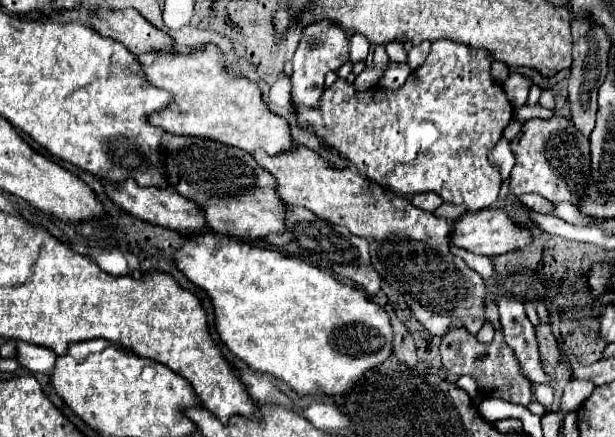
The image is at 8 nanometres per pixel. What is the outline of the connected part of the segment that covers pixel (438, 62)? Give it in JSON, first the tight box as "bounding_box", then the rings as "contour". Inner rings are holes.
{"bounding_box":[293,41,513,211],"contour":[[[435,41],[427,61],[413,71],[405,85],[391,91],[383,87],[371,87],[357,91],[353,83],[337,77],[319,99],[319,107],[293,105],[299,127],[313,131],[327,149],[347,159],[367,179],[375,181],[383,189],[399,195],[437,193],[445,203],[467,205],[469,211],[491,207],[497,201],[501,187],[499,171],[489,163],[487,155],[495,143],[503,137],[505,127],[513,119],[513,107],[503,87],[489,75],[491,59],[483,51],[471,51],[461,43]]]}

